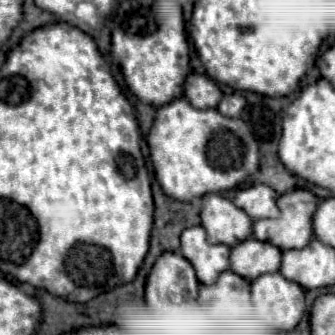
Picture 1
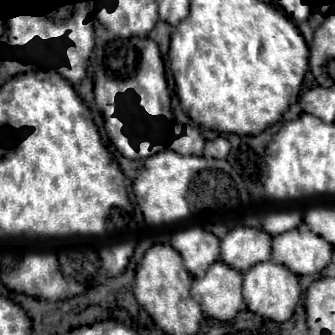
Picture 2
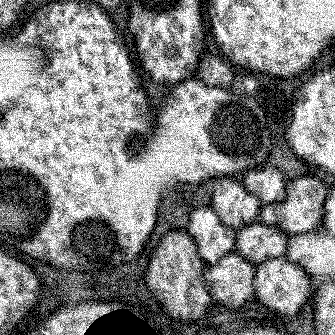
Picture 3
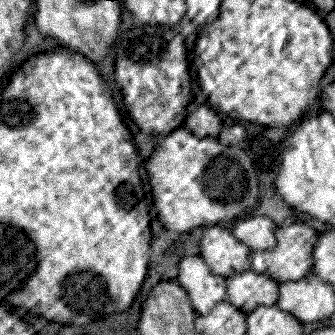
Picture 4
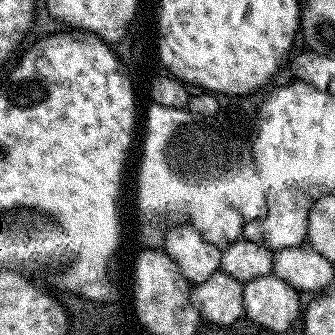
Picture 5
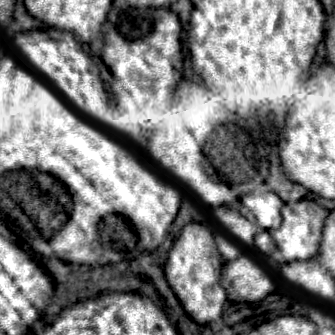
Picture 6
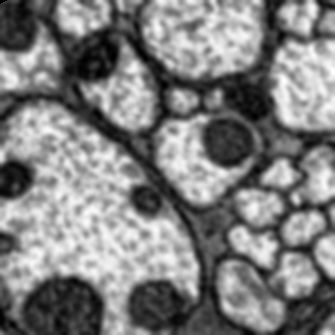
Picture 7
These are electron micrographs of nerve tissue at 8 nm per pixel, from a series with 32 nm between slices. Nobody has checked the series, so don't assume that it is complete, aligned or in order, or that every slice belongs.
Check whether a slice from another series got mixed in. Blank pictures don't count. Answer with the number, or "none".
none

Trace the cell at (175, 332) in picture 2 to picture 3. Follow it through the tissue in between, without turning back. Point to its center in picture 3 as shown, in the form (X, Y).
(174, 275)

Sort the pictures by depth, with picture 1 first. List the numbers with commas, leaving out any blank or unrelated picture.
1, 7, 4, 3, 2, 5, 6

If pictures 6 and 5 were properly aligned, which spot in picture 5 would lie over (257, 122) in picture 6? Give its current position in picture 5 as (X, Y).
(227, 118)

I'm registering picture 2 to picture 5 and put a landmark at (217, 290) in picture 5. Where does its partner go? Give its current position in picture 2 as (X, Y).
(217, 283)

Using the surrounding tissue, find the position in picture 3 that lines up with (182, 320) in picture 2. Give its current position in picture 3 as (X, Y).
(190, 306)

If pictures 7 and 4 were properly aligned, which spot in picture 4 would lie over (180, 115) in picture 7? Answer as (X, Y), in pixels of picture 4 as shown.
(195, 134)

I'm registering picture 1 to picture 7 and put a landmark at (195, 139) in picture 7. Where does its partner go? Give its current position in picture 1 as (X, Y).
(197, 133)

